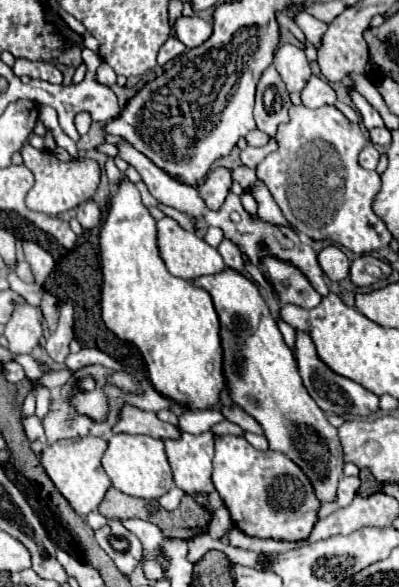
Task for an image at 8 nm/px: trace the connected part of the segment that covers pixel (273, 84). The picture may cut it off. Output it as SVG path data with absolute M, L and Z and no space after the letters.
M270 66L256 90L256 106L254 106L254 120L258 130L266 132L268 136L276 134L276 126L280 122L288 120L288 108L292 106L290 102L290 92L286 90L280 74L276 72L274 66Z

